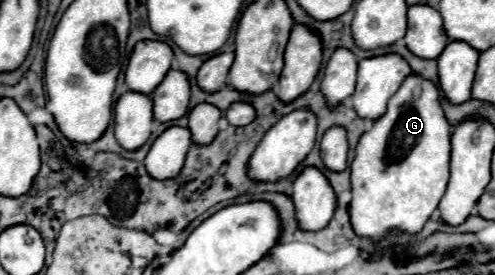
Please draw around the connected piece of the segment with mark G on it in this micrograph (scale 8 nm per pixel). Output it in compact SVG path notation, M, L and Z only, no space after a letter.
M409 74L401 88L389 98L387 112L377 118L363 134L357 144L355 158L351 162L351 224L359 236L367 236L373 240L383 238L389 230L399 228L407 234L415 234L423 228L423 224L435 212L439 200L445 194L449 180L449 158L451 158L451 124L445 118L445 112L439 102L439 90L427 78L419 78L419 74Z

